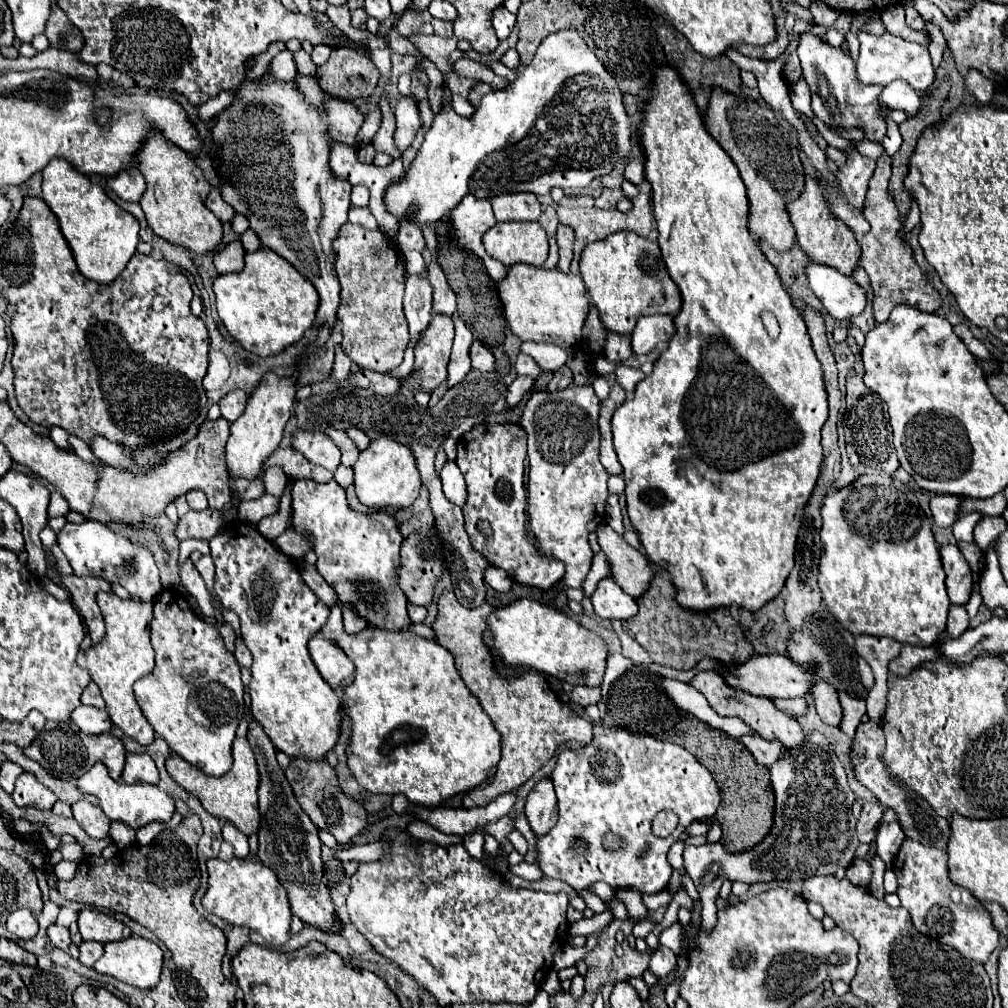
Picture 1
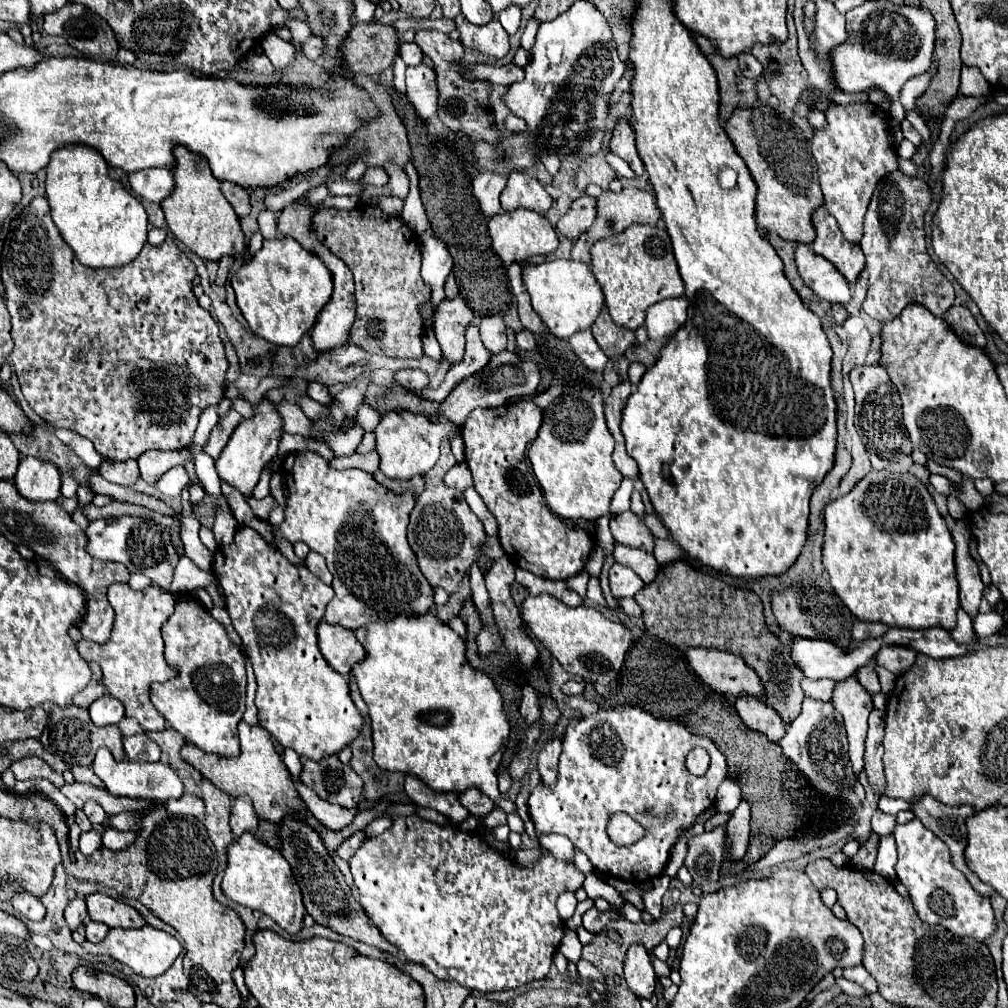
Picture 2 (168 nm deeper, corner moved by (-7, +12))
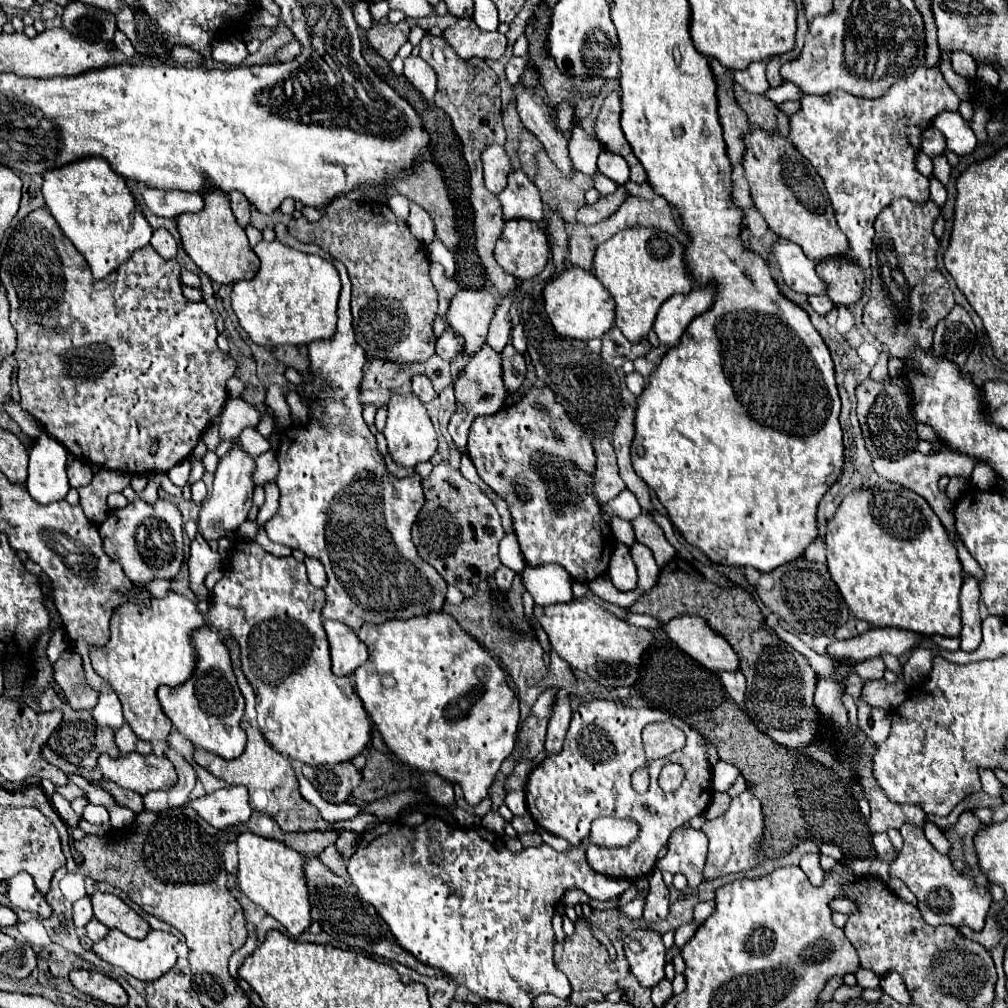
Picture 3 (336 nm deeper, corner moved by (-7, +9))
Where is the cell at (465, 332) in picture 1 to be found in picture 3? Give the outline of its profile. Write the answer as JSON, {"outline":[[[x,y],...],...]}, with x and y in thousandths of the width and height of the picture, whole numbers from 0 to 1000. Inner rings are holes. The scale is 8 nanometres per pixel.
{"outline":[[[480,341],[472,351],[466,353],[462,365],[458,367],[458,371],[450,377],[450,389],[452,389],[452,401],[454,407],[450,409],[450,413],[446,415],[444,421],[444,429],[448,433],[450,442],[454,444],[456,450],[462,448],[462,435],[464,435],[464,425],[468,421],[468,417],[472,413],[480,413],[480,411],[490,411],[498,405],[500,395],[502,395],[502,387],[498,385],[498,367],[496,367],[496,351],[490,349],[484,341]]]}

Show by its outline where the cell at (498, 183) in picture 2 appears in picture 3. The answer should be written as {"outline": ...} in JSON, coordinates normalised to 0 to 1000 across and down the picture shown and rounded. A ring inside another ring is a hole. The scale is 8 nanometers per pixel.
{"outline":[[[486,145],[478,153],[480,161],[480,185],[494,192],[502,187],[502,177],[506,171],[506,157],[498,145]]]}

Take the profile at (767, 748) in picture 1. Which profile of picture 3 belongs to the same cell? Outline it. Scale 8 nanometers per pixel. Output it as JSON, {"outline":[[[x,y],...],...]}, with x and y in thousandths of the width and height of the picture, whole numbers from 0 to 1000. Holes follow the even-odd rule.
{"outline":[[[734,665],[732,667],[718,667],[718,669],[714,669],[714,673],[716,673],[716,679],[722,685],[724,692],[732,698],[732,702],[736,702],[740,706],[740,698],[738,698],[740,675],[738,675],[738,669]]]}

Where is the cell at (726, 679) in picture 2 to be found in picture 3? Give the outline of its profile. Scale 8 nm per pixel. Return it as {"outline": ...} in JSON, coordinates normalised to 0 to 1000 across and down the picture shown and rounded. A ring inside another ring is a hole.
{"outline":[[[673,611],[655,621],[655,625],[673,639],[683,651],[706,667],[730,667],[734,665],[734,653],[728,649],[724,639],[710,631],[710,627],[692,613]]]}

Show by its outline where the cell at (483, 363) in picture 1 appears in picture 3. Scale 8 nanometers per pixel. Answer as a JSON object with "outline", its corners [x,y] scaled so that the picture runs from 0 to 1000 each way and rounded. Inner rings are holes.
{"outline":[[[512,289],[506,290],[498,296],[498,300],[494,302],[490,315],[486,319],[486,327],[482,333],[482,341],[486,345],[490,345],[492,349],[498,349],[498,345],[506,339],[506,331],[508,331],[508,321],[506,321],[506,313],[504,308],[508,304],[512,293]]]}

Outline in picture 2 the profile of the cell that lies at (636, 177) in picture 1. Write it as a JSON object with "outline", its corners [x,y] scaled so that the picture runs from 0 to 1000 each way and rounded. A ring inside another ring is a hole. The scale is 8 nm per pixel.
{"outline":[[[613,120],[609,130],[607,130],[607,138],[605,138],[605,150],[611,152],[613,156],[617,156],[627,170],[631,172],[631,176],[639,174],[639,162],[631,150],[631,142],[629,142],[629,130],[623,124],[623,120]]]}

